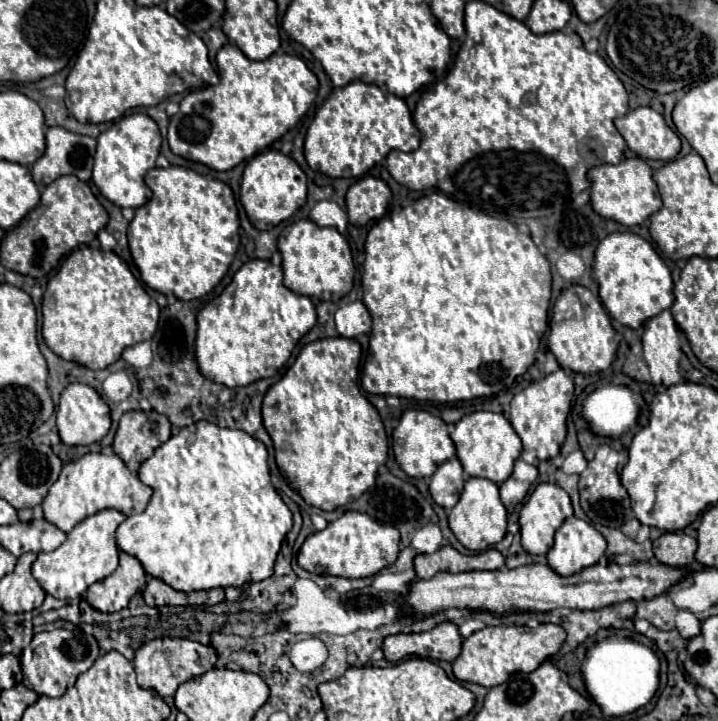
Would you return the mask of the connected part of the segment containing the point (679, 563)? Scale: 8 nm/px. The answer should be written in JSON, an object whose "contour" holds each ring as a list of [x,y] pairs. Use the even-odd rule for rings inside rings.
{"contour":[[[663,533],[653,541],[653,553],[659,563],[669,567],[685,567],[693,563],[697,551],[697,539],[685,533]]]}

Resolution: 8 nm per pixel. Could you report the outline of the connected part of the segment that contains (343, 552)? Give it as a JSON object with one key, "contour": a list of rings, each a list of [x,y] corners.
{"contour":[[[347,511],[343,517],[329,523],[323,531],[309,535],[299,549],[297,561],[309,573],[361,579],[361,577],[373,577],[383,567],[393,565],[397,555],[399,555],[399,529],[397,527],[381,525],[367,513]]]}

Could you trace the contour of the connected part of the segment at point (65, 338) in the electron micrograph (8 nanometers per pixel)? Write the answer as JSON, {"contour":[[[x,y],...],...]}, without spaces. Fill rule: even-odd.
{"contour":[[[93,247],[75,249],[61,265],[55,277],[47,283],[43,295],[43,339],[45,345],[65,361],[75,361],[89,369],[105,369],[117,361],[125,347],[141,341],[151,341],[159,321],[159,305],[147,295],[143,283],[133,277],[127,263],[113,251],[105,253]]]}

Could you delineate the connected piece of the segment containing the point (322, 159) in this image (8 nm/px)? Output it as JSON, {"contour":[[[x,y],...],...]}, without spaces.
{"contour":[[[351,81],[345,87],[337,87],[319,107],[305,135],[305,159],[313,171],[349,179],[369,173],[391,149],[415,151],[419,143],[421,133],[405,99],[383,93],[377,85]]]}

